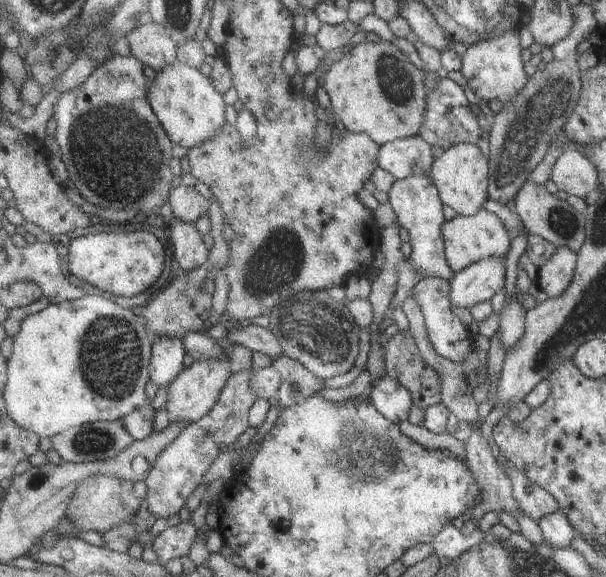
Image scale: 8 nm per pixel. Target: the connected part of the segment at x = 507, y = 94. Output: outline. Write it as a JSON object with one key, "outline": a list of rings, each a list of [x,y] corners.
{"outline":[[[515,29],[503,32],[490,40],[482,39],[478,44],[471,46],[462,57],[461,72],[468,87],[484,102],[514,101],[515,97],[526,87],[527,77],[523,73],[523,63],[519,57],[519,43],[517,43],[517,31]]]}

